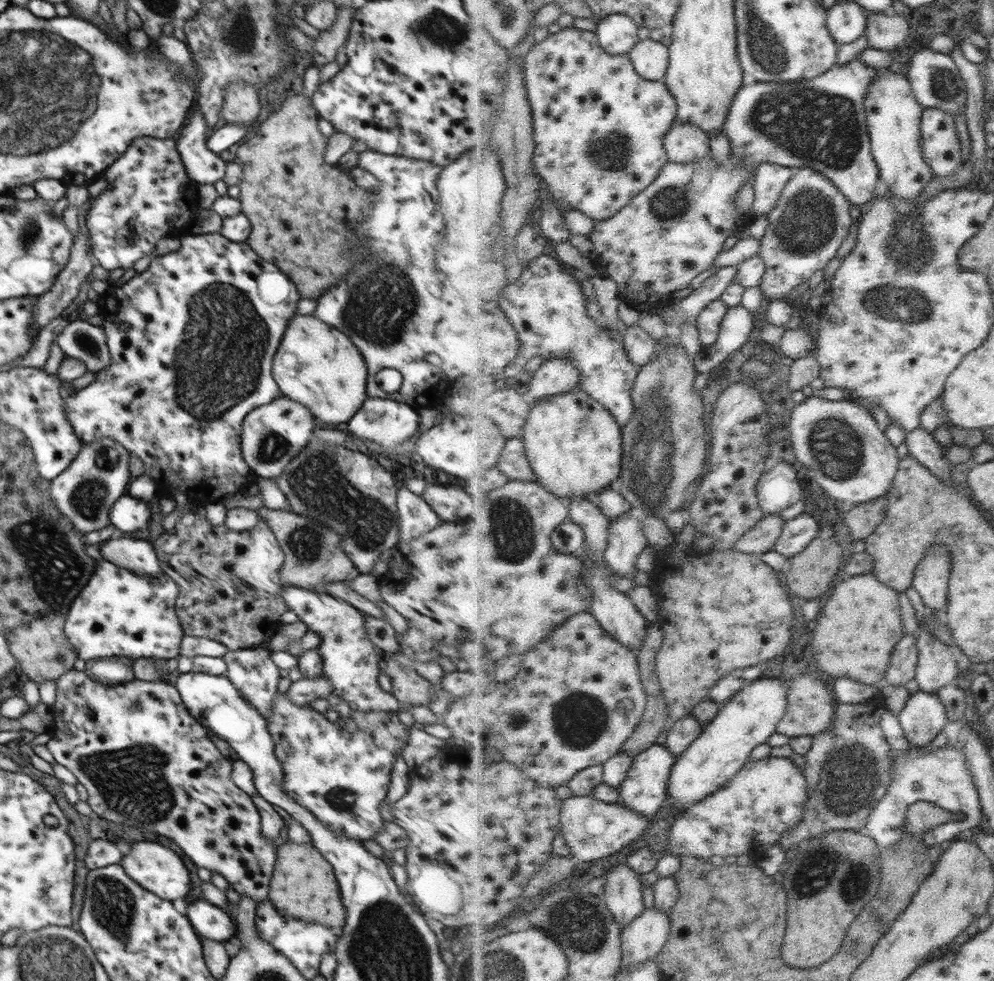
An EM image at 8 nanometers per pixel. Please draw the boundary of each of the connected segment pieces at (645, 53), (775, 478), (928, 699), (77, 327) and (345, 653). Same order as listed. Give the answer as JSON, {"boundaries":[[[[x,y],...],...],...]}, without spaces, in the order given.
{"boundaries":[[[[650,37],[636,44],[631,56],[640,75],[650,80],[667,82],[667,73],[671,67],[671,47]]],[[[786,461],[768,470],[759,484],[759,498],[768,515],[777,514],[802,500],[798,470]]],[[[912,693],[899,715],[912,746],[924,748],[941,735],[948,723],[946,706],[936,693]]],[[[87,321],[69,322],[56,340],[65,356],[81,360],[93,373],[106,369],[112,359],[104,332]]],[[[294,585],[285,586],[282,597],[288,604],[288,610],[293,610],[300,621],[322,638],[317,648],[322,658],[323,674],[332,684],[332,695],[346,700],[353,711],[398,712],[400,710],[399,702],[394,695],[384,691],[378,684],[381,675],[381,652],[366,633],[364,622],[367,613],[326,592]]]]}

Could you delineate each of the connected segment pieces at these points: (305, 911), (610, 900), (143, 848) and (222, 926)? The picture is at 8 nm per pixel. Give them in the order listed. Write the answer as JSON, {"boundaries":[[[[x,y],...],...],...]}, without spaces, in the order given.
{"boundaries":[[[[288,840],[280,843],[277,853],[268,898],[276,908],[280,908],[278,912],[304,922],[320,922],[328,928],[338,926],[338,932],[342,930],[346,922],[346,910],[340,900],[340,890],[332,866],[320,856],[320,851],[312,843],[296,844]]],[[[627,861],[615,866],[608,874],[604,899],[615,913],[616,920],[626,929],[647,909],[644,904],[644,878]]],[[[134,842],[132,850],[124,854],[119,866],[130,879],[164,900],[173,902],[176,898],[184,899],[190,890],[190,876],[182,858],[175,851],[156,842]]],[[[204,898],[188,903],[186,916],[200,937],[223,943],[237,934],[237,924],[230,915]]]]}

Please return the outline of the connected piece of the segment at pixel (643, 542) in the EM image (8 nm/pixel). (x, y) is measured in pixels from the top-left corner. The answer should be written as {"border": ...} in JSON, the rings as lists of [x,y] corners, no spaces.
{"border":[[[633,512],[612,521],[607,562],[618,575],[636,576],[640,554],[652,546],[642,522]]]}

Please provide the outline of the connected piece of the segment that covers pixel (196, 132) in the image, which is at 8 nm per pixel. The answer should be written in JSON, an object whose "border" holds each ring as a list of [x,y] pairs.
{"border":[[[195,105],[184,127],[180,127],[181,137],[176,140],[186,172],[196,184],[214,184],[226,174],[226,162],[206,146],[209,131],[204,113]]]}

